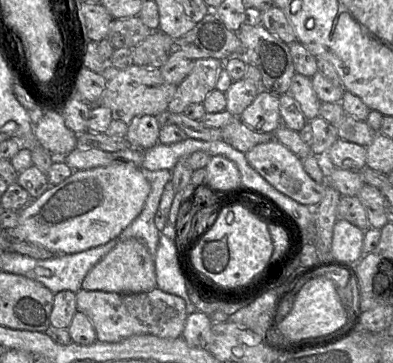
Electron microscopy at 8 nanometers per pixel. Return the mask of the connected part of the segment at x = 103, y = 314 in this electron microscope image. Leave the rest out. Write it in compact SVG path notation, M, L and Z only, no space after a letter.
M154 288L147 292L123 294L104 291L89 291L81 289L76 293L77 311L84 313L92 322L96 332L97 341L114 343L125 338L149 334L160 338L175 339L182 337L185 321L187 319L186 305L182 298Z

